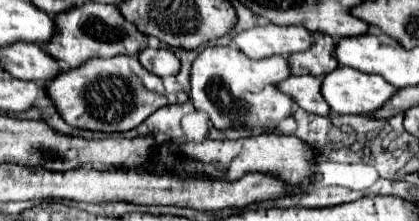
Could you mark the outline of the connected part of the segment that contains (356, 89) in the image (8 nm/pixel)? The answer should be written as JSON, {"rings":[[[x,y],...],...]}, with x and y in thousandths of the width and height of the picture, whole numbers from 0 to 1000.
{"rings":[[[807,303],[792,330],[773,339],[764,412],[768,412],[768,439],[778,448],[778,466],[788,475],[788,493],[802,511],[883,520],[883,511],[897,511],[902,493],[912,493],[945,430],[950,403],[940,385],[926,385],[926,367],[916,367],[907,339],[878,339],[878,330],[864,330],[840,303]]]}

